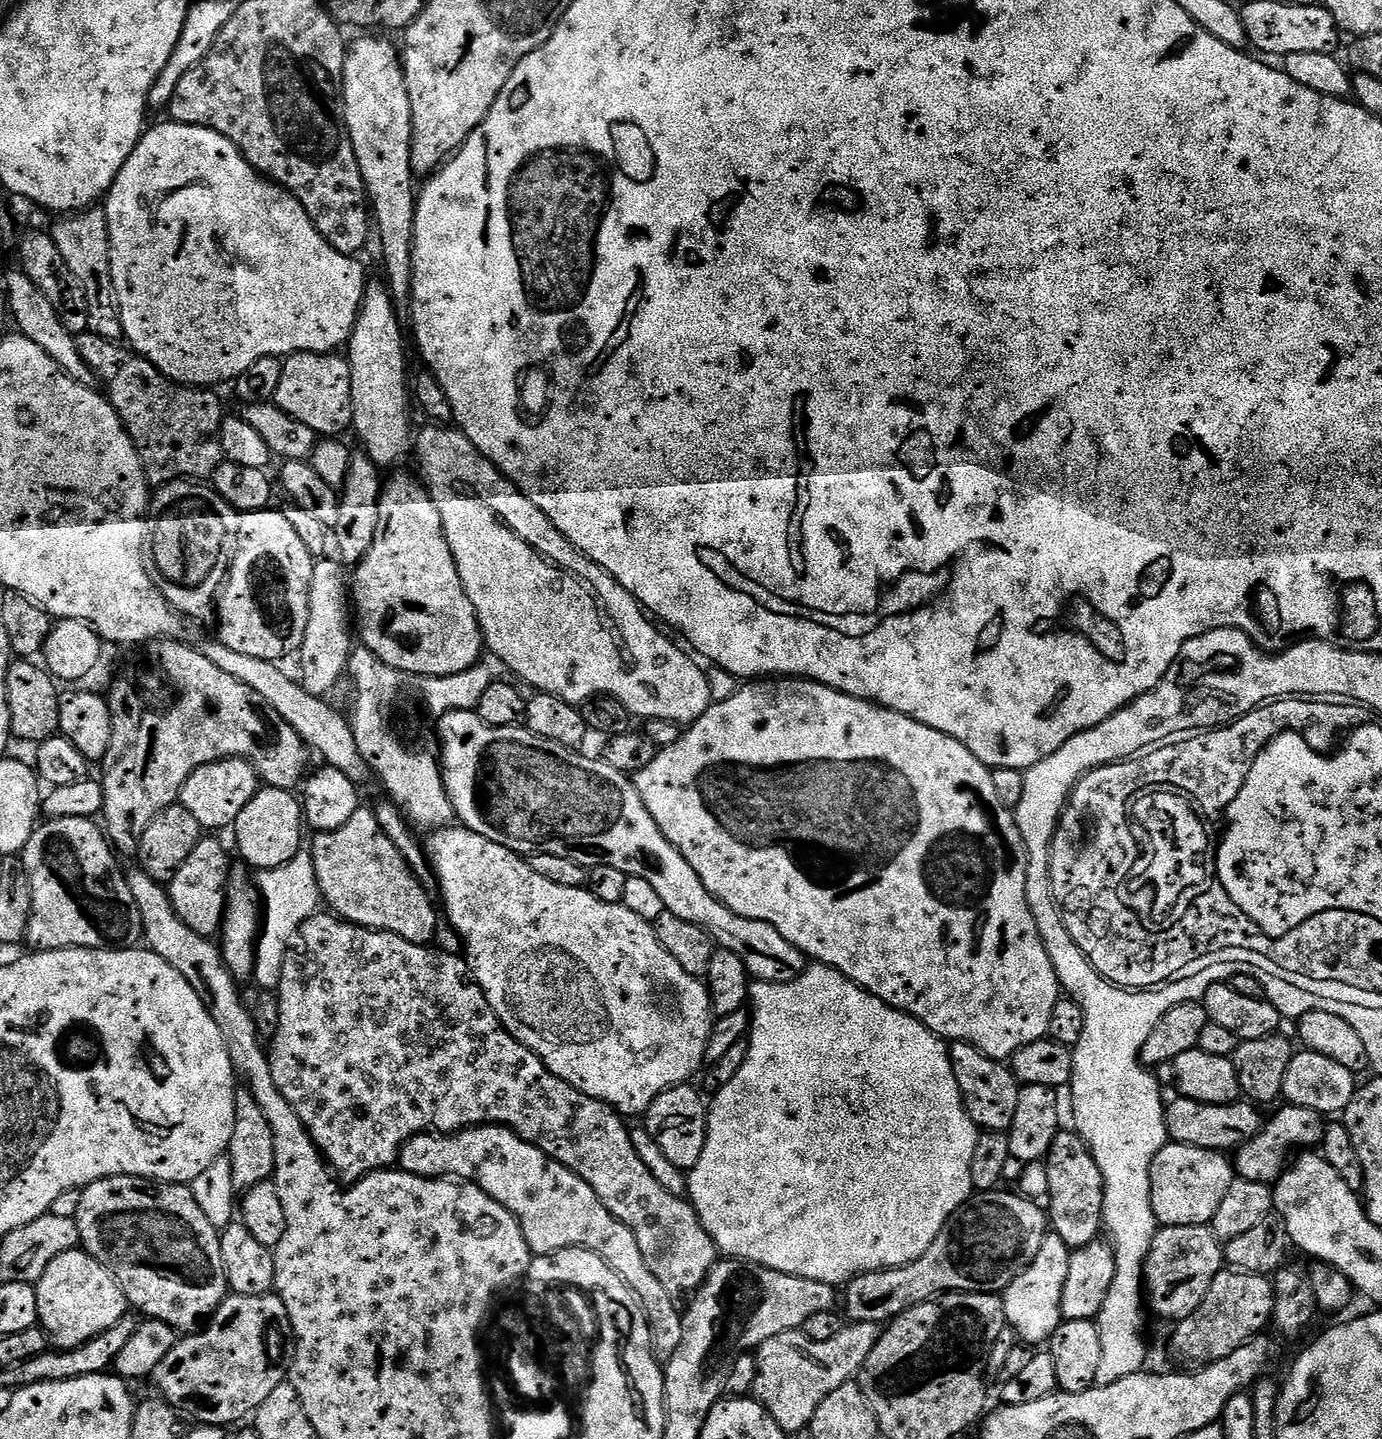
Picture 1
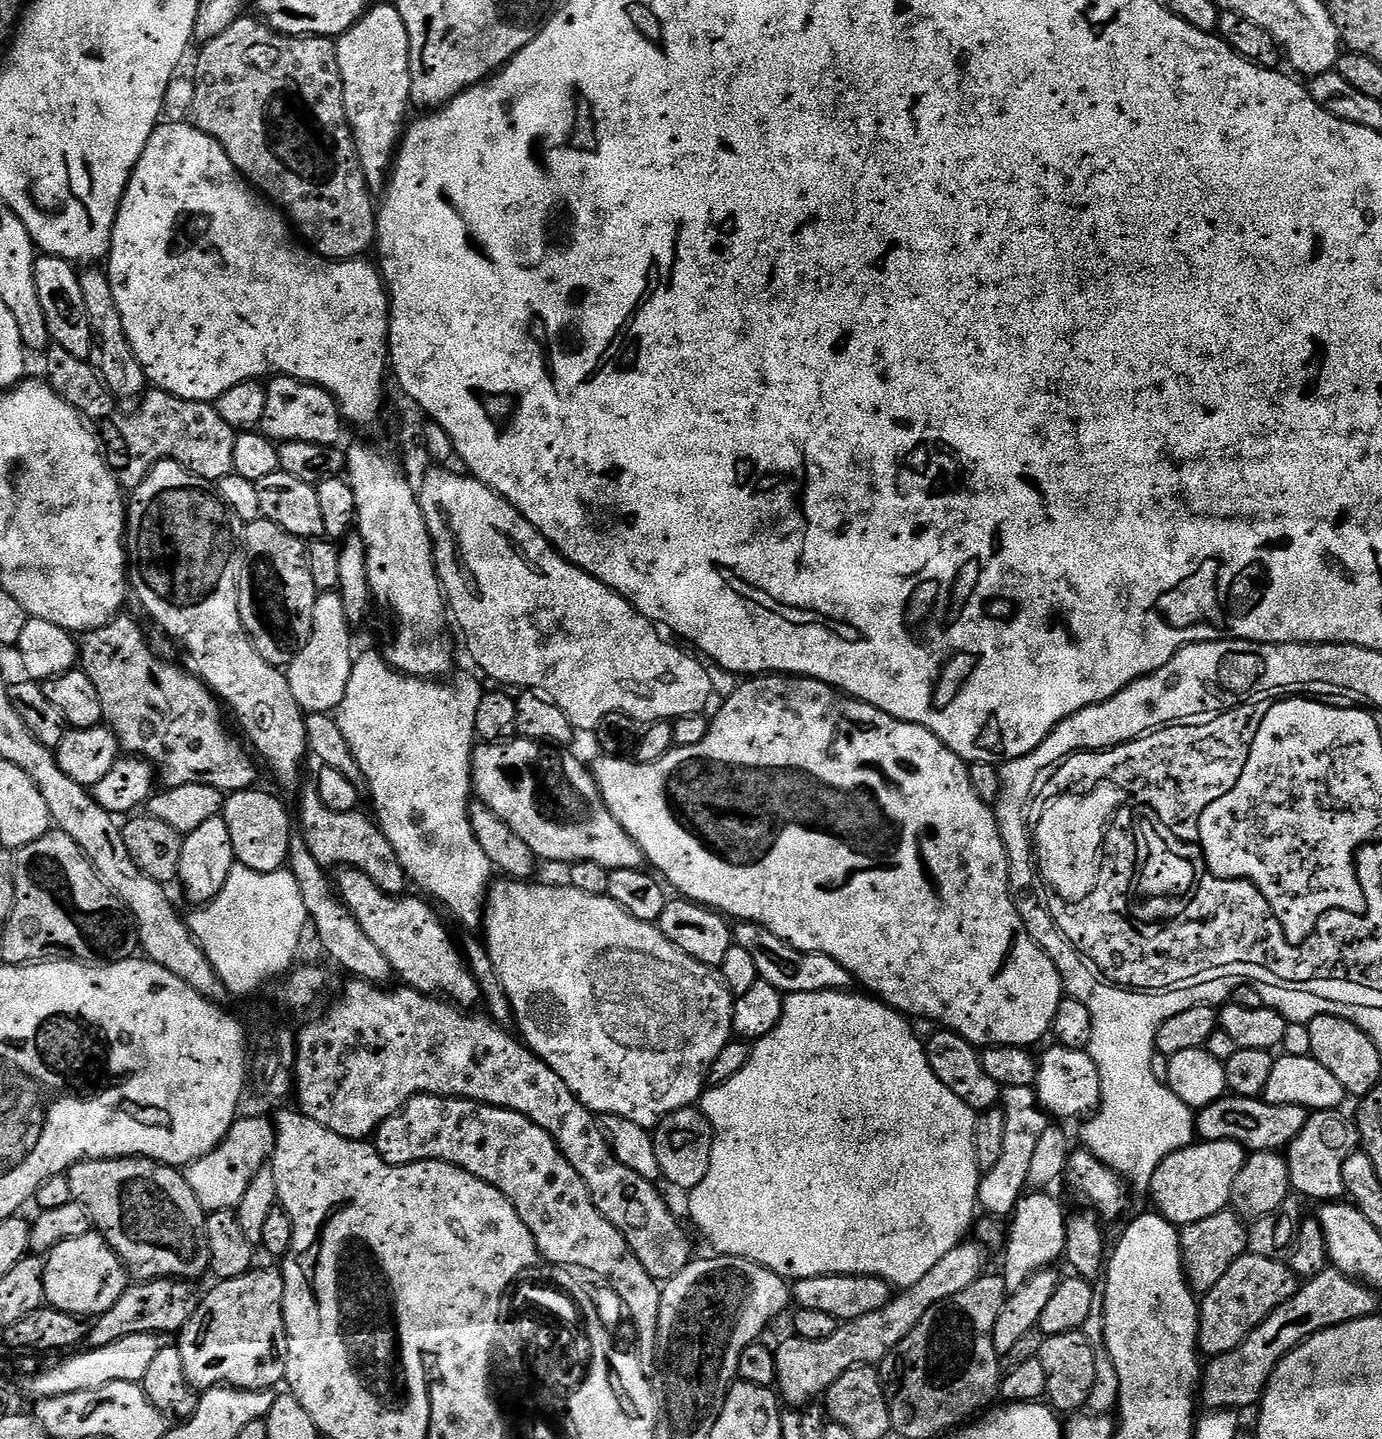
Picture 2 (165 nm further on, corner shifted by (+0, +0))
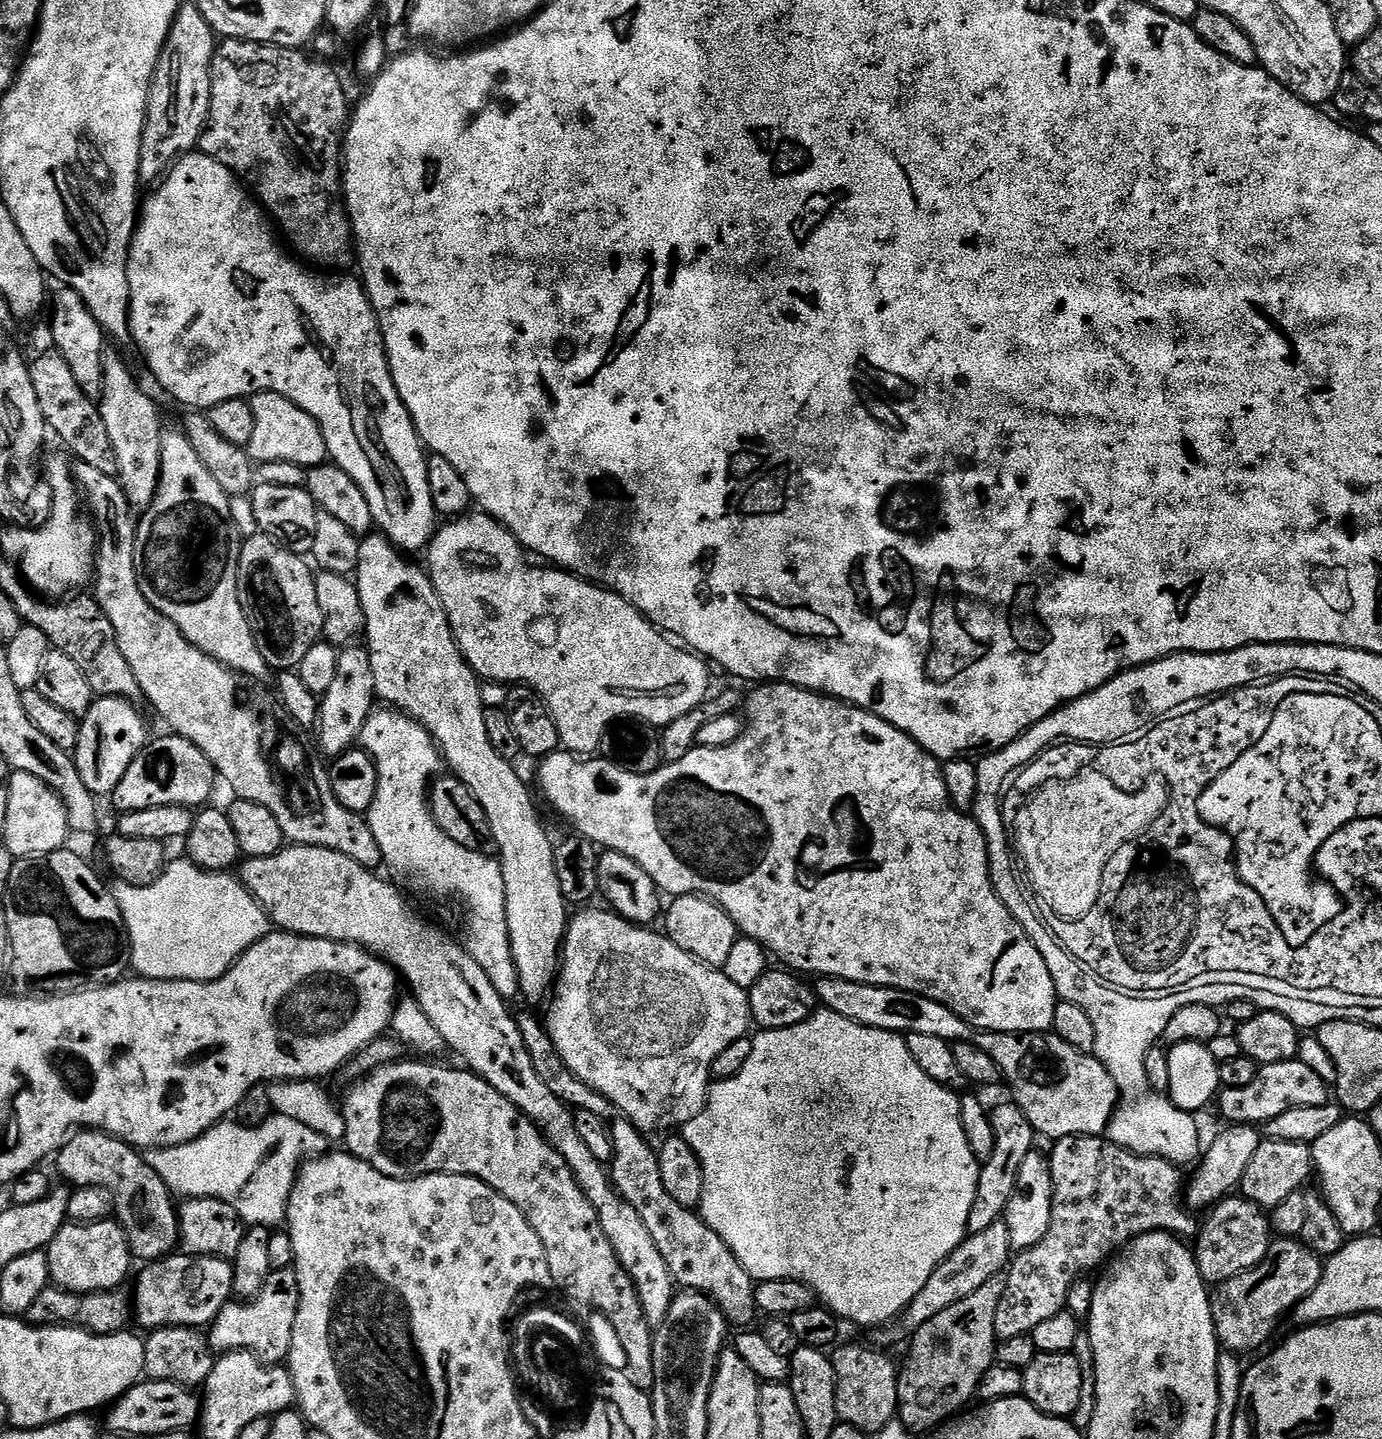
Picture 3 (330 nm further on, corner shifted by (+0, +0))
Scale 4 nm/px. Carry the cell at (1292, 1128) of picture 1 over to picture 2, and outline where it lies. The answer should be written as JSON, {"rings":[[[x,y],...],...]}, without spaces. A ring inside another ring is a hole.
{"rings":[[[1339,1111],[1312,1112],[1302,1134],[1286,1149],[1286,1159],[1293,1189],[1315,1202],[1336,1202],[1344,1196],[1342,1182],[1342,1162],[1351,1152],[1357,1151],[1360,1144],[1360,1133],[1351,1119],[1339,1116]]]}

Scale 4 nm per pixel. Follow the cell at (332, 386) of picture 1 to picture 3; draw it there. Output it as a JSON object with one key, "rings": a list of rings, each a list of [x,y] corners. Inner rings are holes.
{"rings":[[[260,392],[250,400],[254,410],[254,438],[250,438],[247,446],[248,457],[257,465],[266,462],[294,462],[299,468],[317,468],[329,459],[326,438],[322,438],[322,430],[306,410],[294,406],[290,398],[282,398],[282,394]]]}

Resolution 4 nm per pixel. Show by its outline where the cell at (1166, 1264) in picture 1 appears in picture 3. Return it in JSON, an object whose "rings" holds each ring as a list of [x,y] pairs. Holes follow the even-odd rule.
{"rings":[[[1232,1194],[1216,1204],[1207,1216],[1208,1221],[1205,1224],[1203,1221],[1194,1240],[1198,1270],[1205,1284],[1225,1284],[1239,1272],[1258,1266],[1268,1256],[1268,1249],[1272,1247],[1274,1239],[1274,1229],[1270,1223],[1269,1213],[1265,1209],[1244,1199],[1243,1195]]]}

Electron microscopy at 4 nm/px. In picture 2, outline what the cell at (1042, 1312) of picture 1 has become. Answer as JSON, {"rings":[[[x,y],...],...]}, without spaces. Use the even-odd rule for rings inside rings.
{"rings":[[[1032,1190],[1020,1197],[1016,1208],[1010,1217],[1006,1228],[1006,1243],[1002,1249],[1004,1255],[1004,1269],[1002,1275],[1006,1286],[1014,1290],[1022,1286],[1036,1272],[1043,1272],[1045,1268],[1055,1265],[1065,1255],[1067,1224],[1064,1208],[1048,1196],[1047,1191]]]}

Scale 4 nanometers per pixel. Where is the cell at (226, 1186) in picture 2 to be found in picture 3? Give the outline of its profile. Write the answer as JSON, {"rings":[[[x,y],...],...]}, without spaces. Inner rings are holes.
{"rings":[[[277,1114],[269,1116],[266,1122],[262,1122],[257,1128],[247,1128],[235,1122],[221,1122],[212,1127],[209,1132],[204,1132],[198,1138],[194,1138],[190,1142],[186,1142],[182,1146],[170,1146],[169,1148],[153,1148],[147,1153],[146,1159],[149,1166],[158,1174],[158,1178],[162,1178],[162,1182],[166,1182],[166,1186],[171,1190],[173,1197],[191,1198],[201,1196],[202,1198],[214,1198],[226,1202],[230,1206],[234,1206],[234,1210],[240,1215],[240,1219],[248,1226],[273,1226],[272,1224],[283,1225],[288,1215],[288,1199],[292,1193],[292,1187],[296,1185],[296,1173],[305,1162],[325,1155],[329,1151],[330,1141],[320,1133],[315,1133],[308,1126],[302,1125],[300,1122],[294,1121],[293,1118],[282,1117]]]}

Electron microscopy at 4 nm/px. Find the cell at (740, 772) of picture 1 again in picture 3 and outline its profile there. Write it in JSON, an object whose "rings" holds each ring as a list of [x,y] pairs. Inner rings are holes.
{"rings":[[[764,682],[753,688],[756,689],[749,696],[746,696],[746,703],[742,708],[743,715],[746,717],[744,735],[738,738],[738,742],[734,742],[730,746],[722,746],[721,748],[694,747],[690,750],[690,754],[686,754],[686,758],[682,758],[673,764],[664,764],[656,772],[629,770],[611,760],[581,758],[577,753],[561,750],[543,757],[539,761],[540,773],[537,774],[536,780],[540,783],[540,788],[544,791],[544,796],[548,799],[549,806],[562,819],[569,820],[576,827],[573,829],[579,835],[585,836],[601,849],[610,852],[621,852],[626,854],[626,858],[634,858],[634,862],[638,862],[638,866],[642,866],[642,870],[646,870],[646,874],[650,874],[650,878],[654,878],[654,882],[661,893],[667,894],[669,897],[699,894],[708,897],[709,900],[713,900],[716,904],[721,904],[728,911],[730,918],[736,923],[737,929],[743,935],[764,945],[769,953],[774,954],[775,959],[777,956],[784,963],[781,965],[787,966],[797,973],[809,974],[808,972],[813,972],[813,977],[816,978],[833,976],[834,978],[842,978],[843,980],[858,982],[859,984],[886,986],[887,988],[897,988],[898,990],[906,990],[914,994],[922,994],[926,998],[934,998],[934,1002],[942,1002],[942,1006],[954,1010],[954,1014],[958,1014],[958,1018],[962,1018],[967,1024],[971,1024],[973,1029],[981,1032],[1048,1032],[1054,1022],[1054,1010],[1058,1003],[1054,978],[1050,978],[1050,970],[1046,966],[1042,954],[1036,949],[1034,942],[1026,934],[1026,930],[1016,921],[1012,911],[1004,905],[1002,898],[998,898],[998,894],[994,890],[992,871],[988,865],[988,843],[982,834],[982,830],[976,825],[976,821],[971,815],[959,812],[958,809],[953,808],[948,803],[948,791],[946,790],[944,769],[941,761],[931,756],[922,746],[918,746],[918,742],[914,742],[902,730],[890,726],[890,722],[878,718],[873,712],[866,711],[865,708],[855,708],[852,704],[837,700],[835,696],[826,696],[823,692],[812,692],[809,688],[799,688],[793,684],[785,684],[783,682]]]}

